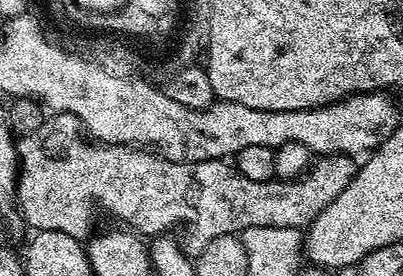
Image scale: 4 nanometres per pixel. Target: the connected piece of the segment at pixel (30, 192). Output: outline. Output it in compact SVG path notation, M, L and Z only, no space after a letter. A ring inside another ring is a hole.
M60 112L46 117L45 123L35 132L20 135L19 141L17 142L17 156L19 159L19 173L17 176L16 205L19 207L19 210L21 206L21 214L25 217L26 224L33 226L32 229L34 231L50 230L51 232L67 232L67 236L75 236L79 240L85 240L94 233L93 221L96 220L97 213L99 213L101 209L105 209L111 217L118 218L118 220L121 221L118 223L132 228L136 233L142 236L159 236L164 232L172 231L169 230L172 226L185 226L186 232L189 233L190 240L193 241L194 251L197 252L207 248L208 242L215 240L216 237L227 236L228 234L240 235L242 232L252 227L267 228L269 226L272 229L298 229L312 226L314 220L324 212L327 206L346 191L347 184L351 184L351 180L357 175L359 169L358 163L348 154L327 154L318 157L316 161L310 165L307 173L300 178L294 178L292 180L274 180L258 184L255 180L246 180L237 169L225 160L214 160L212 162L166 162L160 154L149 148L142 148L140 146L111 146L102 144L96 140L90 140L83 133L83 127L74 114L63 114Z

